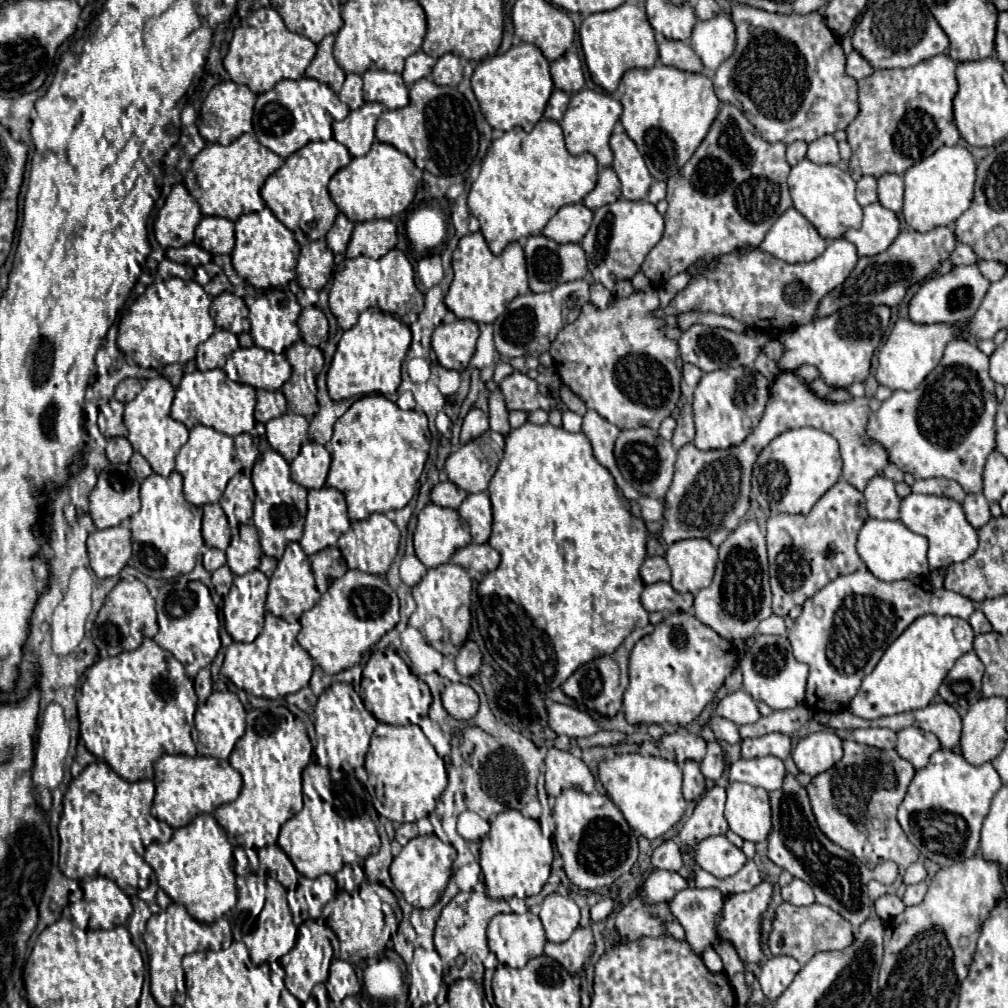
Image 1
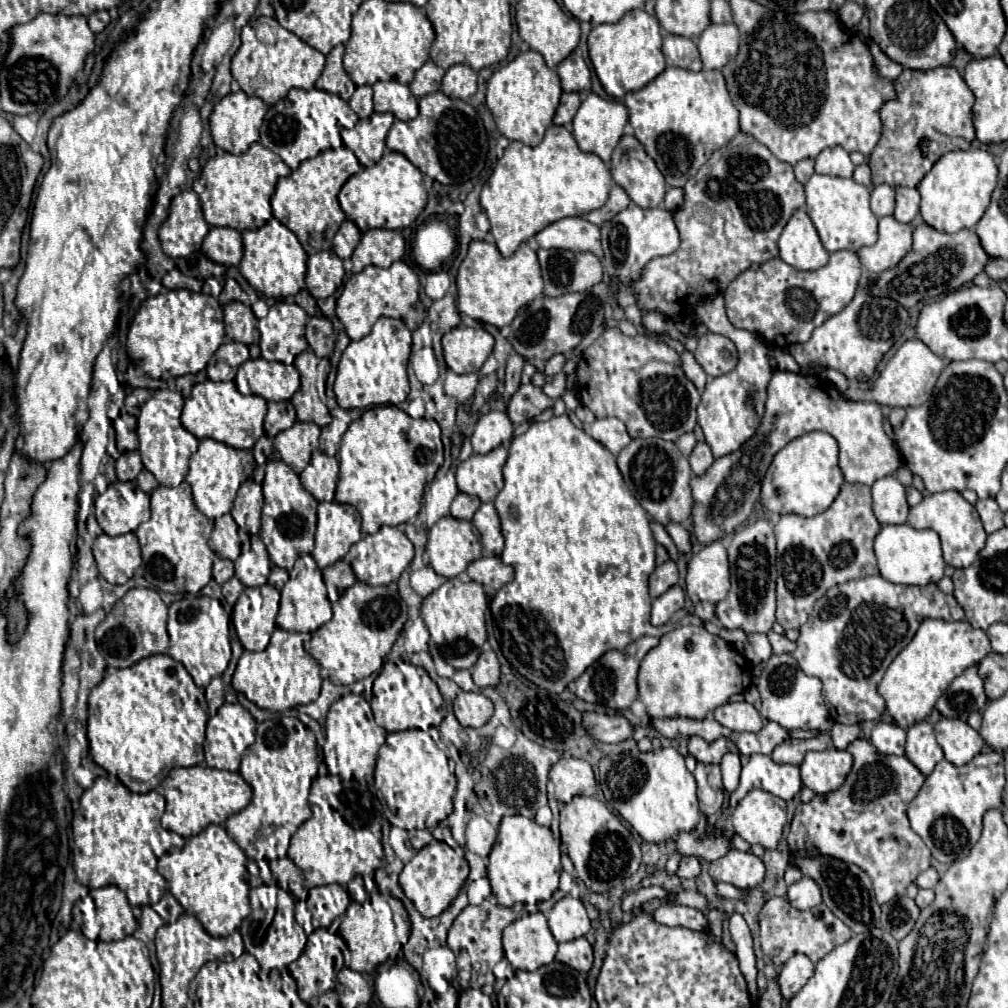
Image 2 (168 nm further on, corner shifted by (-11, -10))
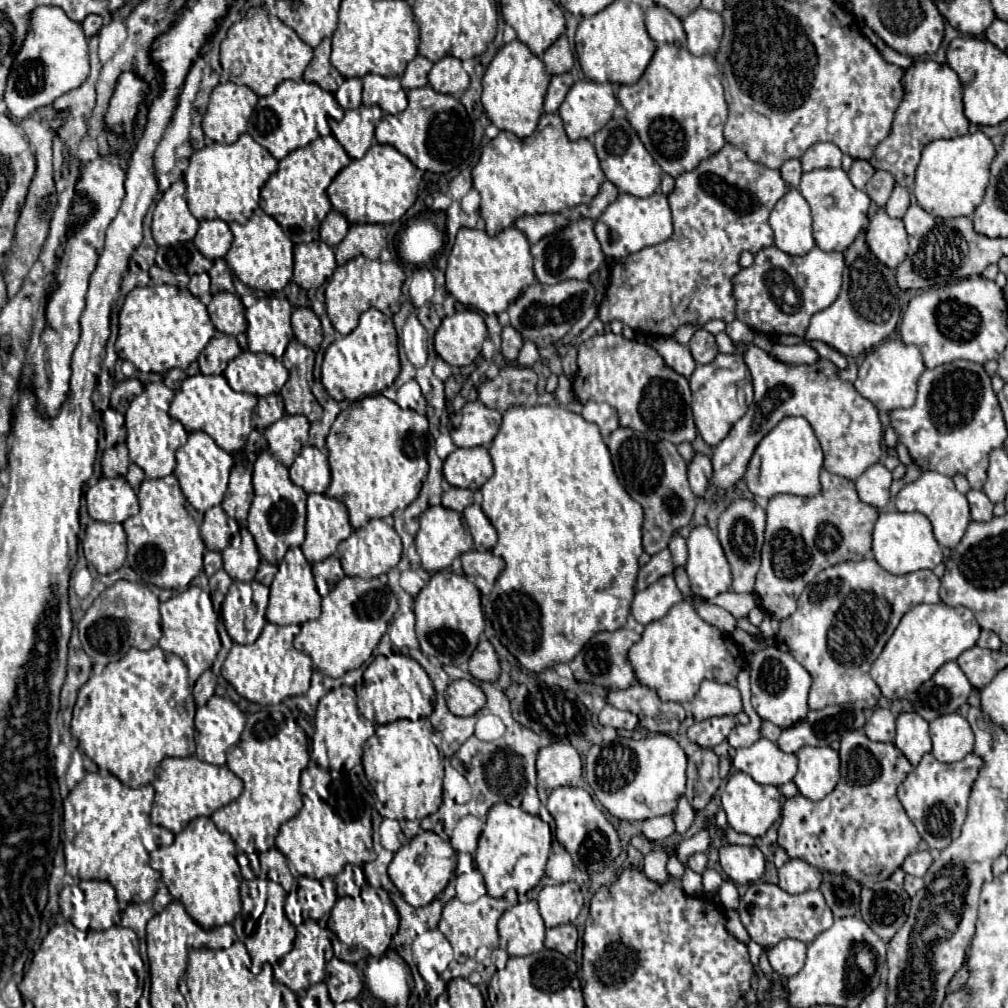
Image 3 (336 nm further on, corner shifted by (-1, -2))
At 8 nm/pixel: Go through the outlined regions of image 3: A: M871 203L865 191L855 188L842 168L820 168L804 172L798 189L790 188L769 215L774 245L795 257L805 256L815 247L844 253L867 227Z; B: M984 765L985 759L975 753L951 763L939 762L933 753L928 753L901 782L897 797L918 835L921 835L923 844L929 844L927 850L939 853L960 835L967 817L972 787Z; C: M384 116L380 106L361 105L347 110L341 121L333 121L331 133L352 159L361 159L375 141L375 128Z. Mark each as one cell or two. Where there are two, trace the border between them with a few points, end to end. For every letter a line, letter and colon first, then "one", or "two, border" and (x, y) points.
A: two, border (798, 189), (798, 192), (809, 206), (812, 238), (816, 246)
B: one
C: one

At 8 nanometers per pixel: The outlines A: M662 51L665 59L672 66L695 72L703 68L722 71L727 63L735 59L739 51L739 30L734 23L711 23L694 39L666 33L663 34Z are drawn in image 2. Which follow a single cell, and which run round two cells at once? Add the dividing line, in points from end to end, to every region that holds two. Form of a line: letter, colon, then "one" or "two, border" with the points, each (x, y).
A: two, border (695, 38), (695, 45), (703, 67)

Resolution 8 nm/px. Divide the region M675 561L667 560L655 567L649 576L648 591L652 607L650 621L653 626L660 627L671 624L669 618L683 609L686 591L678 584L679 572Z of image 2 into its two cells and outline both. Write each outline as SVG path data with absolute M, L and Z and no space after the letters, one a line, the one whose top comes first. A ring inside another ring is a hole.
M667 560L664 564L655 567L655 571L649 576L648 591L651 601L661 596L671 586L678 584L679 572L675 561Z
M679 585L671 586L658 598L652 601L650 621L653 626L660 627L671 624L669 618L683 609L686 599L686 591Z

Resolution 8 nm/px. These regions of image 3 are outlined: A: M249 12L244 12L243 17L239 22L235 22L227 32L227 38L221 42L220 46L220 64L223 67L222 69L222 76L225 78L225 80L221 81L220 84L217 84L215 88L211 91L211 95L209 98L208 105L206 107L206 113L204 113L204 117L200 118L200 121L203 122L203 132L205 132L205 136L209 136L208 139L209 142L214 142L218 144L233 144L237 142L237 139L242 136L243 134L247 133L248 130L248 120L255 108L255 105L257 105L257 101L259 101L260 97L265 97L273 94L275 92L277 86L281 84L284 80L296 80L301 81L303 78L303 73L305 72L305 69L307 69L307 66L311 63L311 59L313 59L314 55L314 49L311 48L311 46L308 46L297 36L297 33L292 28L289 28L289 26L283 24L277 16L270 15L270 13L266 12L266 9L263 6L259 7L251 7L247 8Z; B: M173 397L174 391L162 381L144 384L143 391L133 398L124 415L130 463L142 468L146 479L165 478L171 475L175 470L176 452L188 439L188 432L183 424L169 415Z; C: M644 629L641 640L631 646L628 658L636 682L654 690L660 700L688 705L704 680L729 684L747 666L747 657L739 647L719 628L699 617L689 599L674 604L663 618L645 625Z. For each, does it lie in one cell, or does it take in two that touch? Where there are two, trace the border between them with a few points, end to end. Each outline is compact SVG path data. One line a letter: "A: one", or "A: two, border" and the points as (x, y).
A: two, border (225, 80), (247, 85), (260, 96)
B: one
C: one

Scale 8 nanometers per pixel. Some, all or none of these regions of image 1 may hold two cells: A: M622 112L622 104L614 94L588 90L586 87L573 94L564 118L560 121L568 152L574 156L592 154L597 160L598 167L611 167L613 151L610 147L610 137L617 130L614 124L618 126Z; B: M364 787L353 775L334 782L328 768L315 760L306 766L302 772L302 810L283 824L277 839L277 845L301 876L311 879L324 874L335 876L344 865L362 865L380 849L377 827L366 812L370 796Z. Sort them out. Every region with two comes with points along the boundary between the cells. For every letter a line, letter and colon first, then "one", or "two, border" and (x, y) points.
A: one
B: one

